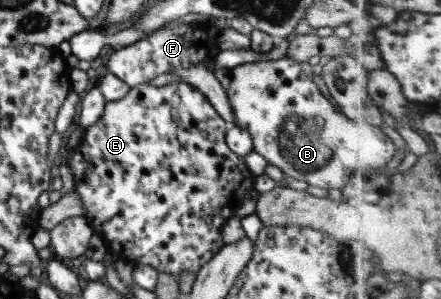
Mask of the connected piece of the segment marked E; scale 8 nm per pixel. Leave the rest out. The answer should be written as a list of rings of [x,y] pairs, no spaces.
[[[174,82],[163,85],[163,87],[140,85],[131,88],[123,98],[117,101],[108,101],[104,106],[105,110],[99,120],[84,129],[80,141],[69,150],[69,156],[67,156],[67,163],[71,165],[69,169],[73,175],[74,189],[83,205],[84,218],[87,219],[92,231],[101,235],[106,249],[114,255],[115,261],[125,261],[131,265],[150,265],[156,272],[167,273],[176,280],[179,273],[183,273],[183,271],[196,273],[215,255],[215,251],[219,251],[223,247],[221,227],[225,225],[225,221],[230,216],[234,215],[235,209],[241,207],[243,197],[254,189],[255,176],[247,170],[243,158],[235,155],[224,141],[228,124],[218,117],[203,94],[185,82]]]

